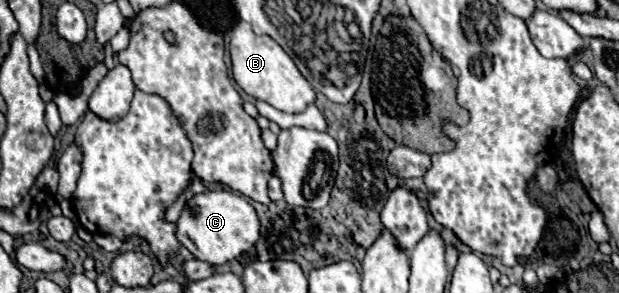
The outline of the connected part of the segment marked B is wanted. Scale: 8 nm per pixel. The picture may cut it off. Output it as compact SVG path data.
M238 21L232 29L230 37L230 59L232 59L232 77L234 81L254 99L262 99L272 107L286 113L300 113L306 105L314 103L314 89L296 69L294 61L286 55L286 51L266 35L254 35L252 27L246 21Z

